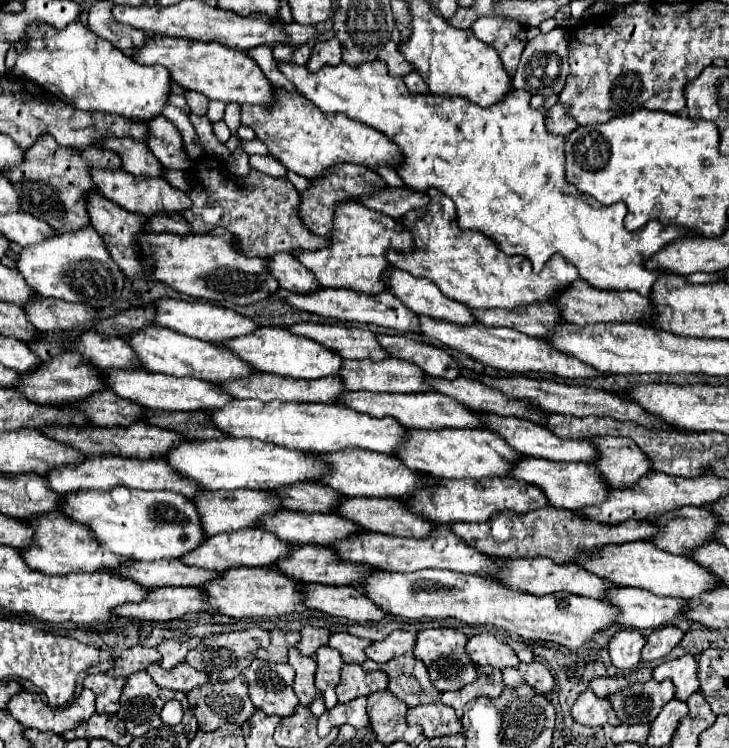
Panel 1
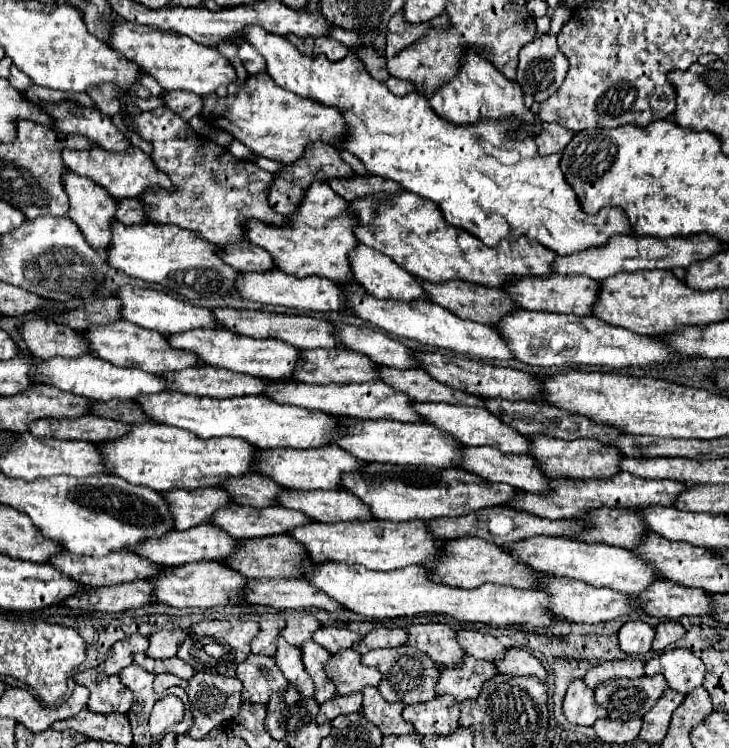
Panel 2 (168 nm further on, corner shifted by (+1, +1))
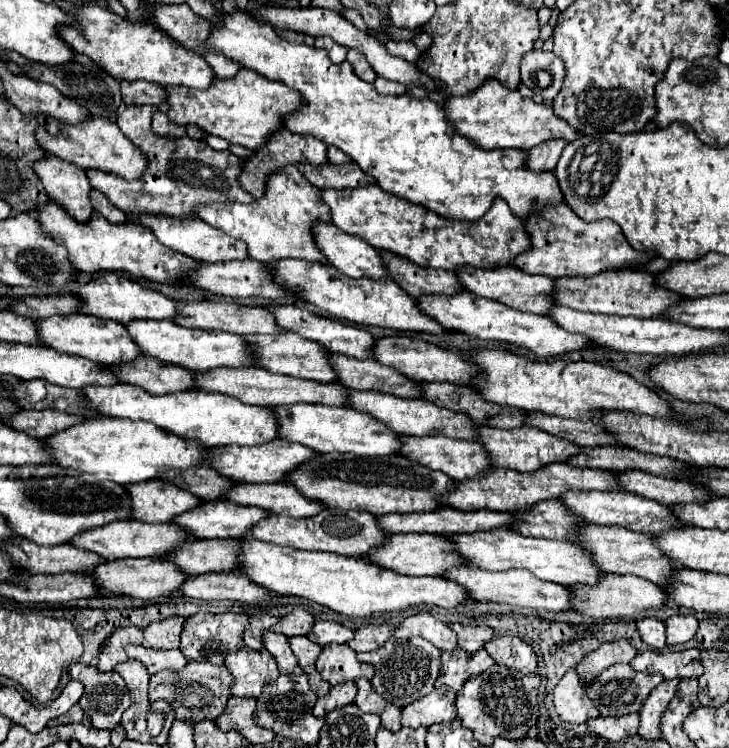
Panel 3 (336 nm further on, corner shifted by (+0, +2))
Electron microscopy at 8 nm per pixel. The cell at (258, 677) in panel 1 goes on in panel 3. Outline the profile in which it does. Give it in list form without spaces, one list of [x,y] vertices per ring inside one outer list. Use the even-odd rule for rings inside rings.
[[[245,646],[243,650],[227,652],[223,664],[233,674],[233,696],[257,698],[263,686],[279,676],[277,664],[271,654],[267,654],[267,650],[251,650]]]

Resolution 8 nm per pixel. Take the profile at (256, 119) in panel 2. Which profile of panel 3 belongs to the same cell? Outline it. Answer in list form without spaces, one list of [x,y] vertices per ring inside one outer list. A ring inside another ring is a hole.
[[[241,68],[233,78],[219,80],[215,78],[213,86],[207,90],[187,90],[183,86],[169,86],[167,104],[169,104],[169,120],[179,126],[199,126],[207,134],[219,136],[231,144],[241,144],[249,150],[257,150],[267,142],[267,136],[279,128],[283,128],[283,116],[295,112],[299,108],[299,92],[283,86],[281,82],[273,82],[263,78],[255,70]]]

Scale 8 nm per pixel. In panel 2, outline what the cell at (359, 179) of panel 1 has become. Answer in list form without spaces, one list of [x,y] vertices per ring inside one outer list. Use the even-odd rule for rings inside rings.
[[[312,143],[304,157],[298,159],[296,163],[292,165],[284,165],[278,173],[276,173],[276,179],[274,179],[274,185],[270,187],[270,205],[274,207],[274,211],[282,213],[284,217],[290,217],[298,205],[302,203],[304,199],[304,193],[308,191],[308,187],[316,181],[328,181],[332,177],[338,177],[338,179],[350,179],[354,177],[354,171],[348,167],[348,163],[342,161],[340,157],[340,151],[332,145],[326,145],[326,143]]]

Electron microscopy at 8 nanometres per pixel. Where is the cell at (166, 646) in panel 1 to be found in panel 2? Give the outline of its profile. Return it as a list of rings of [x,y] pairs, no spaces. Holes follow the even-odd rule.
[[[182,629],[156,631],[154,635],[150,635],[150,647],[148,647],[146,655],[152,659],[170,659],[176,655],[176,651],[182,645],[182,641],[186,639],[186,635],[188,633]]]

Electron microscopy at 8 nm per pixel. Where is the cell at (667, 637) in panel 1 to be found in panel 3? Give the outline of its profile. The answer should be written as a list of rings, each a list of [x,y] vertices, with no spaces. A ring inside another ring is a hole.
[[[675,614],[665,624],[667,624],[667,644],[685,644],[695,636],[699,628],[699,618],[695,614]]]

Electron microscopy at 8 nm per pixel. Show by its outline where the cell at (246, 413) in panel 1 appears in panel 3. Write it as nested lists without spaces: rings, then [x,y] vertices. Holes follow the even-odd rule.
[[[119,384],[119,386],[87,386],[83,390],[87,396],[87,406],[99,410],[103,416],[111,418],[129,418],[129,420],[145,420],[161,430],[175,434],[183,440],[195,440],[205,448],[215,446],[249,446],[249,444],[265,444],[277,438],[277,422],[271,408],[251,406],[237,402],[231,396],[223,394],[209,394],[203,390],[185,390],[185,392],[171,392],[163,396],[153,396],[139,386]]]

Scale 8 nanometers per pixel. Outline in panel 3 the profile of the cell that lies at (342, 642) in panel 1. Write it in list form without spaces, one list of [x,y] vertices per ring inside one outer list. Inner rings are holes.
[[[317,620],[311,628],[311,634],[307,636],[311,638],[313,642],[321,644],[321,646],[327,646],[327,644],[345,644],[347,640],[353,638],[353,630],[351,628],[345,628],[343,624],[339,622],[327,622],[327,620]]]

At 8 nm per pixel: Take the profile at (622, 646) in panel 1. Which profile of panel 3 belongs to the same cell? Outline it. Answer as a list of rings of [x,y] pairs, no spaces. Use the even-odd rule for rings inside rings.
[[[641,618],[637,620],[641,638],[653,650],[661,650],[665,646],[665,622],[657,618]]]

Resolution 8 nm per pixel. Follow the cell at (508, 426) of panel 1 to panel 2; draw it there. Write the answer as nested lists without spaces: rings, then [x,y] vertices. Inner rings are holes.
[[[414,403],[414,407],[422,417],[428,419],[428,423],[438,427],[440,431],[452,433],[456,439],[460,439],[468,447],[488,445],[488,447],[500,449],[502,453],[514,453],[514,455],[524,455],[532,451],[530,437],[518,435],[518,431],[514,431],[512,427],[506,427],[506,423],[502,423],[496,415],[490,415],[490,411],[486,409],[466,407],[466,405],[448,405],[448,403]]]

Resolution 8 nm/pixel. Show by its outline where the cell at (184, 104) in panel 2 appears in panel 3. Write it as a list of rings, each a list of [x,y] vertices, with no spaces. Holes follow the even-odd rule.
[[[121,82],[123,102],[131,106],[159,106],[165,102],[165,88],[149,82]]]

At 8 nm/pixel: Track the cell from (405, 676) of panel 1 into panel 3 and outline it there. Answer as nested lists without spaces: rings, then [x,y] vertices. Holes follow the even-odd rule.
[[[389,638],[383,646],[379,646],[379,650],[357,654],[361,662],[371,662],[375,666],[375,676],[371,680],[373,688],[397,708],[403,708],[433,690],[433,684],[435,684],[435,678],[439,676],[439,666],[441,666],[439,656],[441,656],[441,650],[431,646],[431,642],[423,638],[407,638],[407,640]]]

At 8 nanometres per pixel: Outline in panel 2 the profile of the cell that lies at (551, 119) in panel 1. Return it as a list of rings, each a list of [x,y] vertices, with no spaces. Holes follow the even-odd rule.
[[[542,123],[542,131],[536,135],[536,145],[540,155],[550,155],[564,151],[568,141],[574,137],[574,133],[560,123]]]

